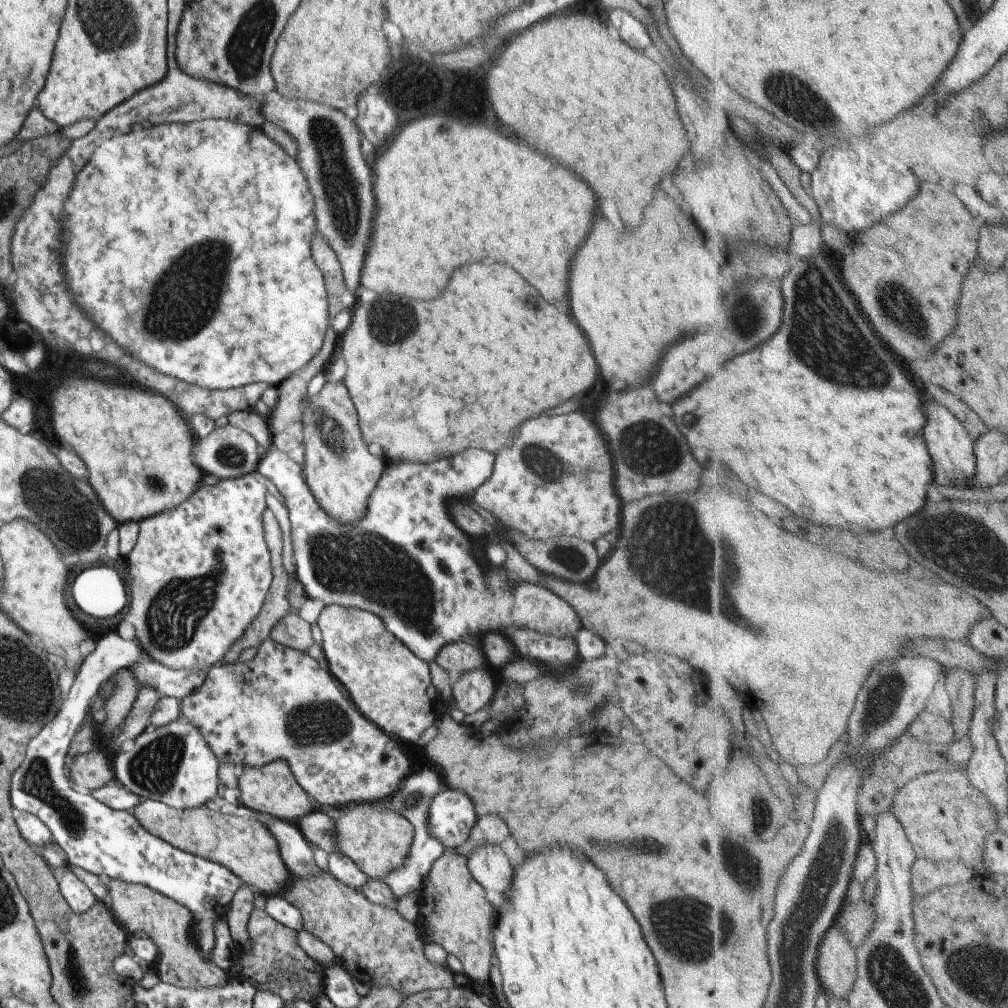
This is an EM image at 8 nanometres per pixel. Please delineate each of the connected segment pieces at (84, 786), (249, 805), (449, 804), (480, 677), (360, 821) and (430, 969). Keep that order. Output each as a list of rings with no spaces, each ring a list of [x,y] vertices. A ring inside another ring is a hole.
[[[97,748],[88,754],[78,754],[70,762],[70,780],[81,791],[98,790],[115,779],[114,770],[108,758]]]
[[[284,760],[270,762],[268,766],[262,766],[262,768],[243,767],[244,772],[238,780],[239,788],[237,790],[242,811],[270,814],[278,820],[297,824],[306,814],[310,814],[314,810],[312,802],[309,800],[310,796],[300,788]]]
[[[444,789],[428,810],[428,828],[445,848],[458,848],[468,840],[477,822],[474,802],[466,792]]]
[[[488,669],[478,672],[468,672],[454,677],[452,698],[455,708],[463,715],[471,714],[487,707],[494,696],[496,684],[492,680]]]
[[[372,801],[330,809],[336,822],[336,846],[370,880],[384,880],[388,872],[400,868],[410,856],[414,840],[414,828],[404,816],[380,808],[380,801]]]
[[[322,870],[316,878],[294,877],[280,897],[294,906],[303,919],[303,930],[322,940],[334,951],[340,965],[351,975],[374,987],[390,986],[400,990],[404,996],[435,989],[450,989],[455,986],[454,973],[448,967],[429,962],[423,951],[423,940],[414,922],[408,922],[392,907],[372,904],[359,890],[356,890]]]

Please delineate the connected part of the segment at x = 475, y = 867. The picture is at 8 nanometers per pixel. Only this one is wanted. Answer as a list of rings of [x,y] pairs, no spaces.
[[[482,844],[467,858],[468,871],[472,878],[484,888],[488,894],[502,894],[510,886],[512,868],[508,858],[504,856],[498,844]]]

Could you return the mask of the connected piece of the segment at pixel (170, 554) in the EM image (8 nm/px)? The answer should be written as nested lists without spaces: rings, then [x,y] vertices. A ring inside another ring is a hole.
[[[253,472],[236,479],[220,480],[216,486],[200,485],[195,494],[192,494],[192,498],[188,498],[173,510],[162,510],[138,522],[140,527],[138,541],[126,558],[128,576],[130,576],[130,602],[128,602],[124,620],[134,626],[135,638],[144,648],[142,650],[144,658],[148,656],[151,661],[170,669],[190,668],[190,670],[210,671],[212,666],[224,662],[226,652],[244,636],[248,624],[252,624],[252,620],[258,616],[264,604],[266,592],[272,584],[271,555],[264,539],[264,510],[267,508],[265,502],[267,492],[264,481]]]

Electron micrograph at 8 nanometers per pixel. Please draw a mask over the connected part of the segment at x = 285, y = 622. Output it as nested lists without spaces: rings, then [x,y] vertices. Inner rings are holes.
[[[290,613],[280,620],[280,624],[274,626],[269,638],[278,642],[278,644],[306,653],[308,648],[314,644],[314,641],[319,641],[312,636],[310,624],[304,618],[300,618],[298,614]]]

